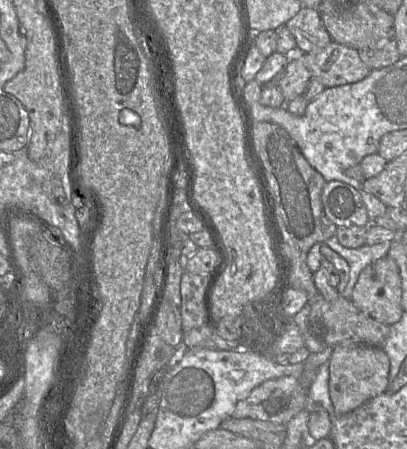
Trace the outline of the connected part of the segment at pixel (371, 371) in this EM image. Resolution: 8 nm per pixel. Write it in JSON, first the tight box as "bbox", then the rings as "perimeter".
{"bbox":[328,343,390,415],"perimeter":[[[340,343],[333,347],[328,361],[329,395],[337,415],[355,410],[372,398],[386,392],[389,385],[390,360],[377,346]]]}

